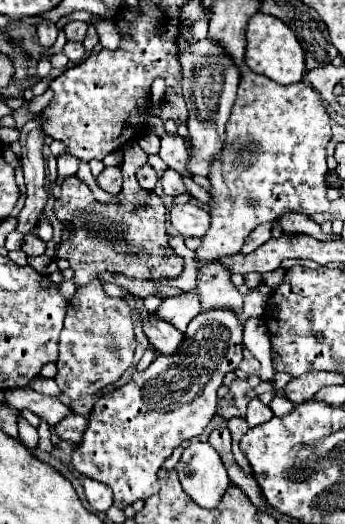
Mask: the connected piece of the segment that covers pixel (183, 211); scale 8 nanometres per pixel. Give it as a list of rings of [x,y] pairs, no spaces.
[[[174,204],[170,224],[186,238],[202,238],[210,228],[210,214],[192,204]]]

